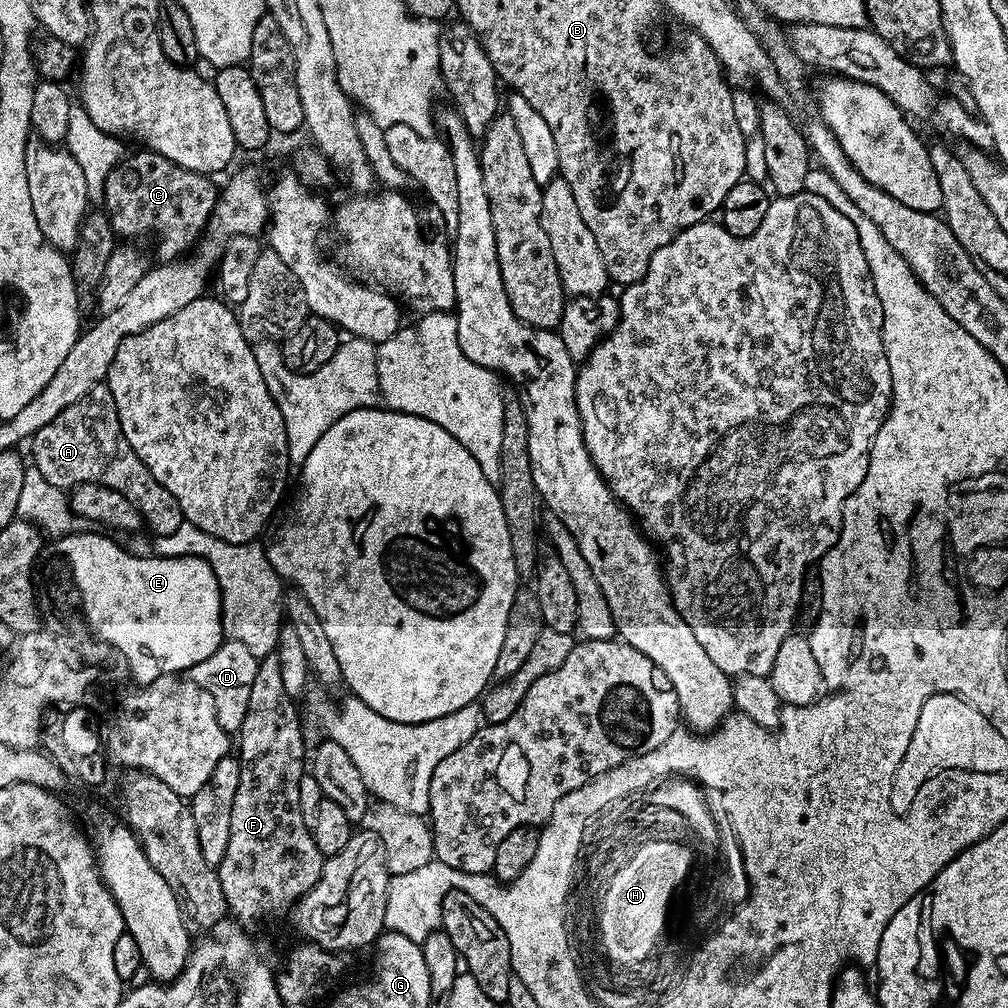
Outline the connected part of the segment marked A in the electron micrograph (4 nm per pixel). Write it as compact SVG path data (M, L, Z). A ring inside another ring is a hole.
M107 383L94 386L94 390L86 394L86 398L78 398L74 406L66 406L66 410L62 410L62 414L58 414L54 422L46 422L46 426L42 426L42 430L38 430L31 439L31 456L31 463L42 474L42 478L46 478L46 482L54 486L71 490L80 484L101 484L110 490L116 490L118 494L122 494L122 498L126 498L140 511L141 521L145 525L149 524L156 536L174 534L174 530L178 530L181 524L185 523L174 494L170 494L170 490L166 490L166 486L162 486L158 478L150 474L142 458L138 458L130 442L126 442L126 434L122 434L122 426L118 422L118 410L114 406L114 398Z

